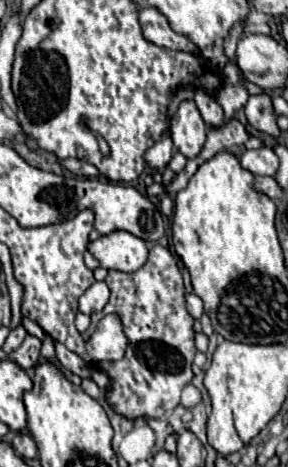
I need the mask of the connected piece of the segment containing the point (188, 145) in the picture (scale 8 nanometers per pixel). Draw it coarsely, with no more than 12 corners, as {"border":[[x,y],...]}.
{"border":[[195,101],[171,119],[175,147],[187,159],[199,155],[207,125]]}

